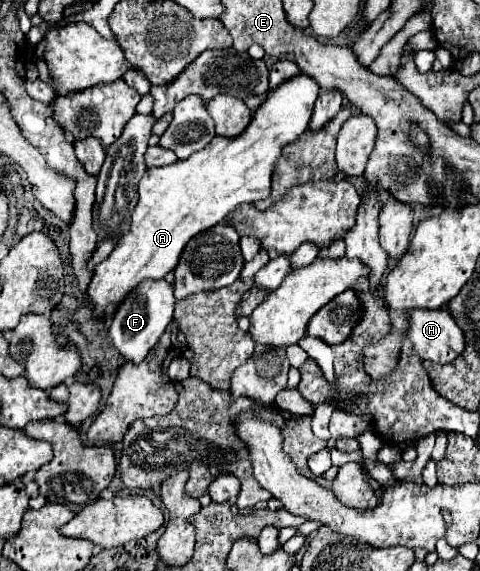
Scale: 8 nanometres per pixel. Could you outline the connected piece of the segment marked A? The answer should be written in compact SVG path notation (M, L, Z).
M299 74L269 92L255 118L237 138L215 136L203 150L169 166L151 166L139 182L139 202L129 232L117 242L107 260L95 266L89 284L89 306L75 312L75 322L109 316L107 306L119 306L143 278L163 278L175 268L183 246L199 232L223 222L225 214L243 202L257 202L271 192L273 164L281 148L295 142L311 120L319 86L313 78Z

